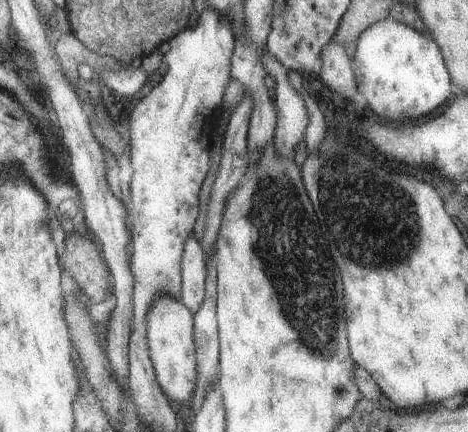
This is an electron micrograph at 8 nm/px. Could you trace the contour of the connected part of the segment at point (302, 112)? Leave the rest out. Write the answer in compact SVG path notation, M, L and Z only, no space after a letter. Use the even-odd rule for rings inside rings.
M264 48L262 50L262 66L265 74L270 74L276 83L272 100L276 108L276 125L272 146L276 156L294 159L294 148L304 139L308 116L302 96L292 88L288 82L288 70L272 58L272 54Z

